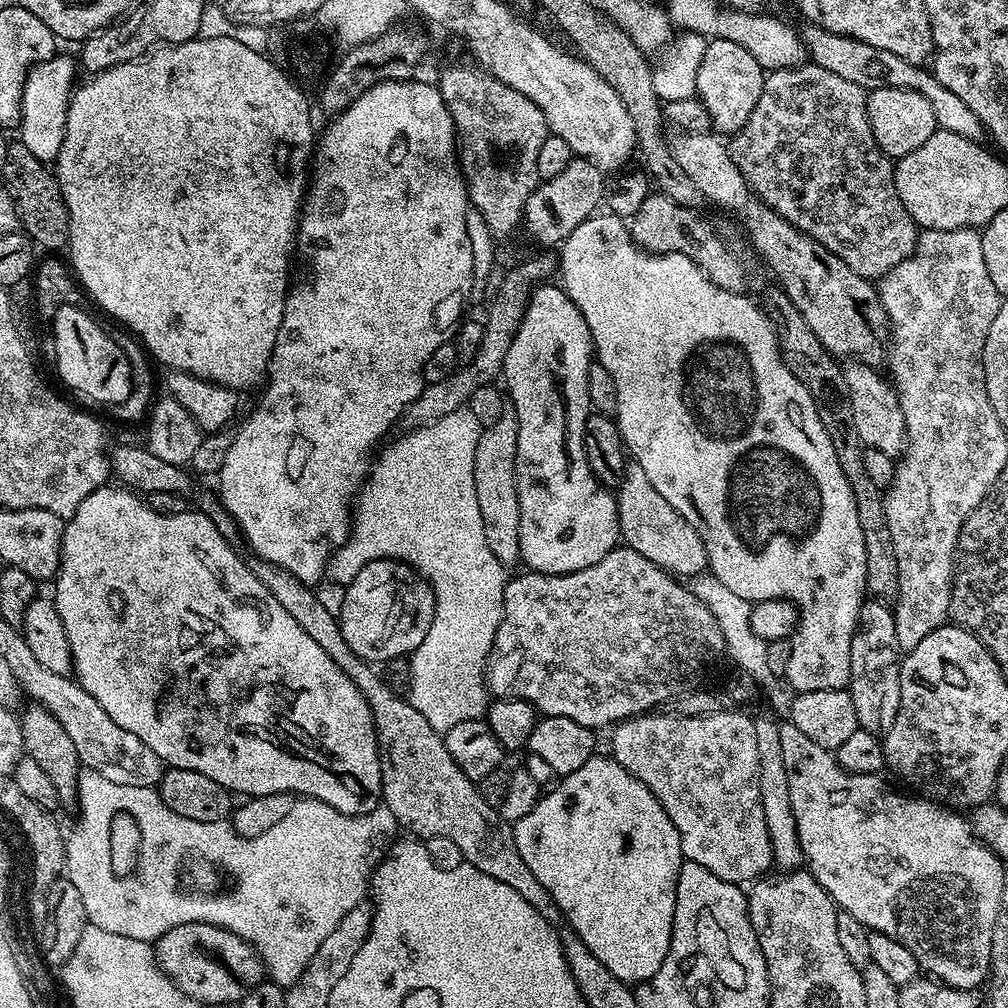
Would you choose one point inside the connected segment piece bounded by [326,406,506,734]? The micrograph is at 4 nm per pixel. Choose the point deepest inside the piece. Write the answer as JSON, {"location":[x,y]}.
{"location":[418,505]}

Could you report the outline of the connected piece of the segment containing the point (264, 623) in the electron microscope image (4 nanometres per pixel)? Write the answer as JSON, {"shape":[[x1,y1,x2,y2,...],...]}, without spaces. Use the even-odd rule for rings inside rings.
{"shape":[[105,486,94,490,82,506,78,506,75,516,63,525,60,541,60,570,54,581,56,596,54,603,62,618,62,626,68,635,72,651,72,671,76,683,81,684,97,702,122,726,122,730,130,730,130,734,138,734,154,754,163,760,168,768,185,768,198,770,198,774,206,774,206,778,214,778,222,787,233,794,251,798,291,792,300,798,321,800,334,806,347,816,365,816,370,811,369,805,364,805,364,792,381,791,380,779,380,746,377,744,376,724,372,721,372,711,366,698,338,670,338,666,286,614,285,608,278,603,278,598,258,582,247,563,240,561,233,545,221,534,218,526,210,517,199,510,179,512,173,516,158,514,135,491,124,486]]}

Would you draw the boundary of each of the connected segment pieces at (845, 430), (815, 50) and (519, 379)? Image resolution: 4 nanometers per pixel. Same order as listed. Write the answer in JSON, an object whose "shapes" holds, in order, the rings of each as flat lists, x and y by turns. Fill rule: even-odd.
{"shapes":[[[773,286,762,289,760,296,758,295,758,303,764,311,764,317,776,331,780,357,786,362,790,374,794,374,794,378,798,378,798,382,802,382,802,386,806,386,806,390,814,398,818,418,826,434,830,434,842,470,850,482,853,494,856,495,856,509,860,511,860,521,864,524,865,530,864,540,868,543,868,585,877,597,895,597,900,590,900,571,896,565,896,554,892,549,892,538,884,527,884,496,881,489,876,488,874,482,870,482,864,469,864,448,854,426,854,406,850,398,850,386,846,386,844,369,832,353,822,346,822,342,818,342,814,330,810,330,806,318,802,318,798,306,790,302,783,288]],[[805,23,799,29,800,38,804,41,807,59,811,63,822,66,822,70,830,70,830,74,838,74,838,78,846,78,846,82,854,82,854,86,871,90,874,88,905,88,914,90,930,102,934,110,937,129,958,134,961,138,980,142,985,139,986,133,978,114,962,102,956,94,946,90,932,77,931,71,920,64,911,64,906,58,898,58,890,54,890,50,882,50,878,46,870,46,866,42,856,40,853,36,839,36,830,30,820,27,819,24]],[[552,282,545,283,532,293,532,299,528,302,528,309,524,312,522,322,516,331,514,342,510,342,510,350,506,354,506,362,502,373,503,379,508,379,506,387,507,397,510,399,511,411,515,412,518,418,518,454,516,455,516,481,518,482,518,502,520,503,520,560,523,561,531,571,541,572,547,576,561,576,565,572,577,572,586,570,588,564,602,562,606,554,621,543,620,518,615,495,597,480,595,474,590,470,590,462,586,458,584,449,584,427,590,415,588,400,587,374,590,365,590,357,593,355,594,345,592,335,588,329,588,323,584,321,584,315,580,307,569,298,563,287,552,285],[568,416,572,419,572,456,568,453]]]}

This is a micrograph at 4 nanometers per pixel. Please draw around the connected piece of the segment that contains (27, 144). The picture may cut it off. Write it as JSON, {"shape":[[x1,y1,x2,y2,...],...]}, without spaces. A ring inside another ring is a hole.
{"shape":[[58,52,50,59,35,64,23,84,22,114,18,125,20,142,34,158,47,164,55,161,65,140,65,124,75,85,74,70,76,71,75,57]]}

